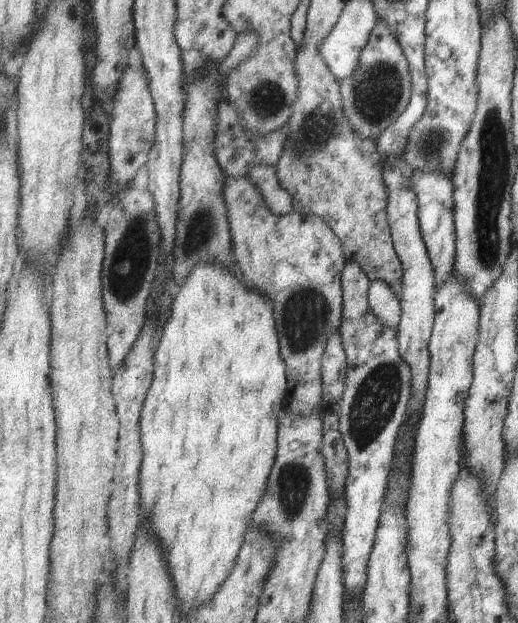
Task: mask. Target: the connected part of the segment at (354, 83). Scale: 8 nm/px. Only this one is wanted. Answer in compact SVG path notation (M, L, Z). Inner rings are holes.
M378 20L366 48L360 54L360 64L356 72L342 80L342 96L346 102L346 118L352 130L364 140L376 141L406 112L413 93L410 62L406 58L402 44L394 36L394 30Z

